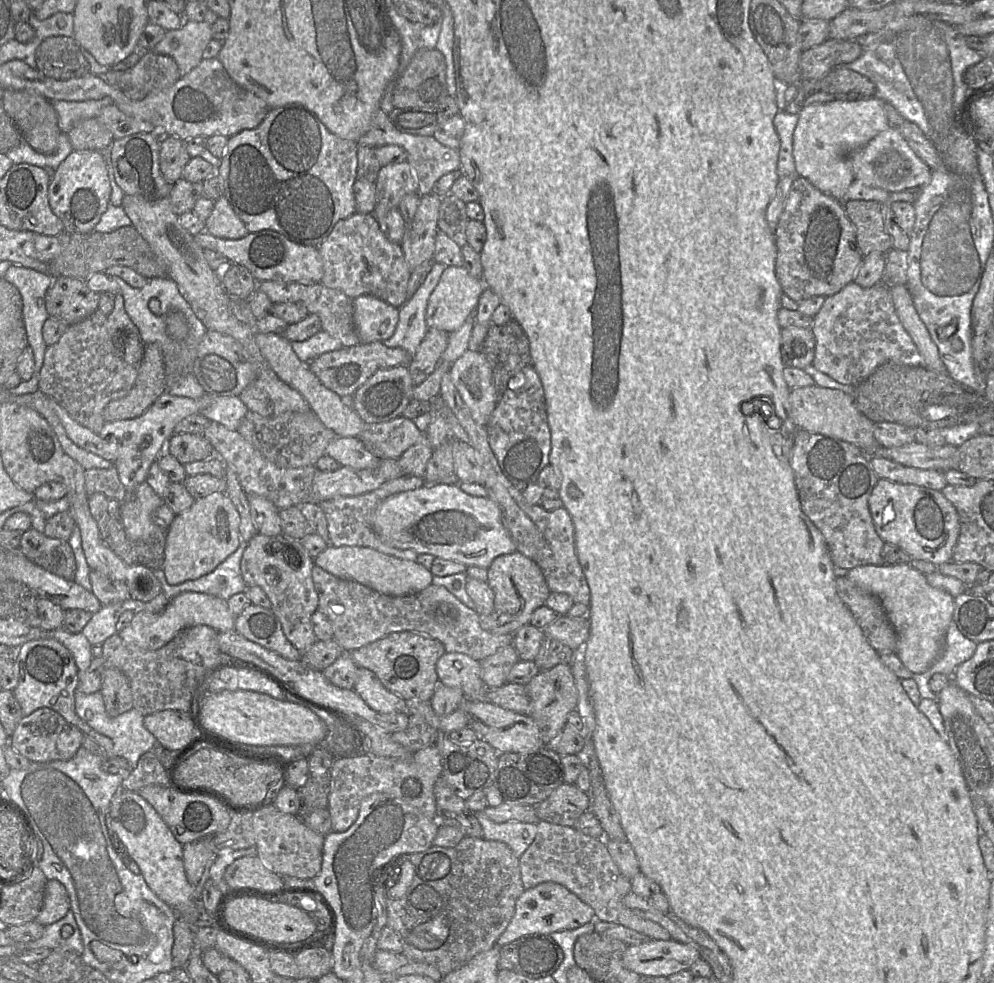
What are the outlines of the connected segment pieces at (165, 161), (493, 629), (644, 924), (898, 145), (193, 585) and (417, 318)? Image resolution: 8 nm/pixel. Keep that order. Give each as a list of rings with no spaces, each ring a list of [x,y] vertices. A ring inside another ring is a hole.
[[[166,136],[160,143],[159,165],[166,182],[173,185],[182,178],[182,172],[191,157],[183,140]]]
[[[520,552],[496,557],[488,568],[487,583],[494,593],[494,608],[488,615],[480,615],[481,627],[494,634],[515,634],[521,627],[530,624],[534,611],[545,605],[550,590],[540,567],[530,558]]]
[[[542,820],[536,825],[535,839],[519,859],[524,890],[544,882],[554,882],[566,887],[588,904],[600,921],[623,925],[653,940],[671,939],[669,932],[662,926],[636,915],[623,904],[623,898],[632,892],[631,880],[621,874],[604,839],[587,836],[573,827]]]
[[[892,127],[879,133],[863,148],[852,152],[849,161],[855,180],[889,193],[924,187],[931,180],[932,170],[913,152],[901,133]]]
[[[241,541],[238,549],[212,573],[178,586],[168,583],[163,568],[152,571],[160,582],[163,593],[169,600],[184,592],[200,592],[228,601],[232,596],[244,593],[246,589],[241,575],[240,563],[247,545],[248,542]]]
[[[434,262],[422,285],[399,308],[399,321],[394,334],[383,340],[388,347],[400,347],[414,356],[420,343],[427,334],[426,323],[428,300],[437,286],[446,265]]]

